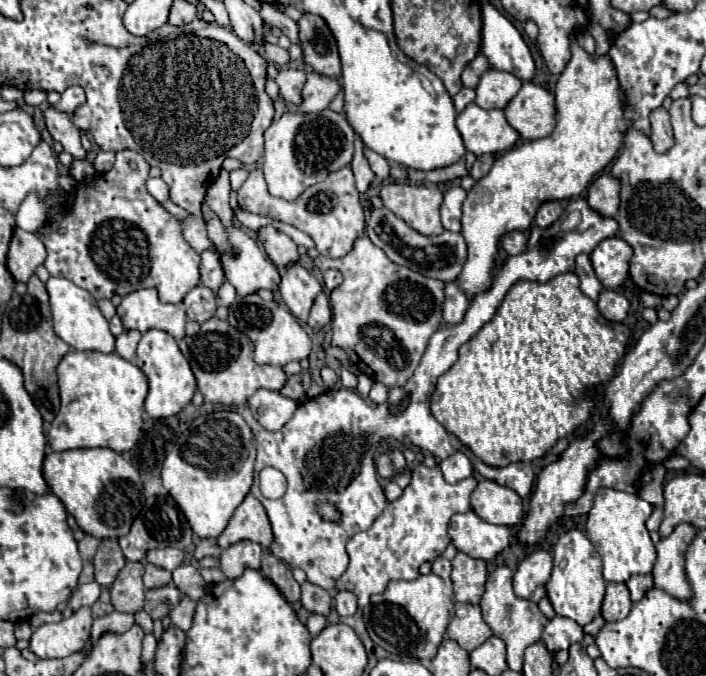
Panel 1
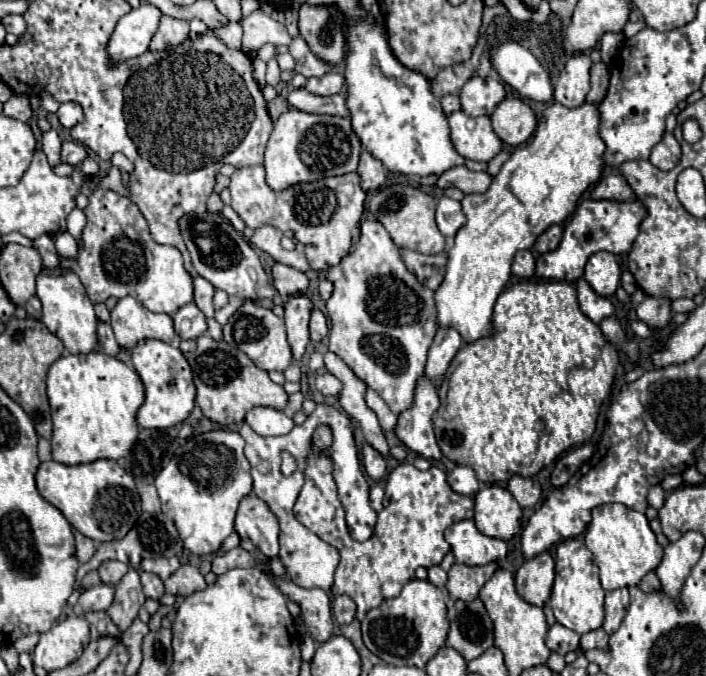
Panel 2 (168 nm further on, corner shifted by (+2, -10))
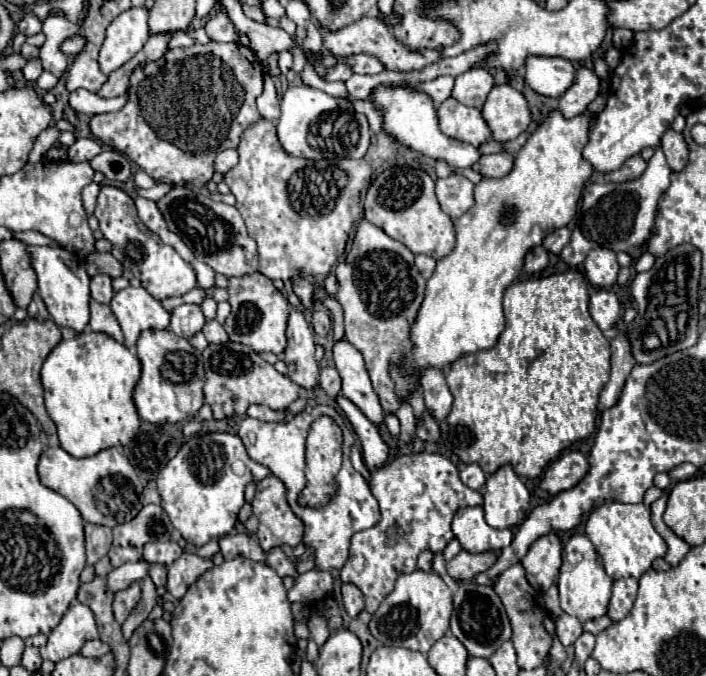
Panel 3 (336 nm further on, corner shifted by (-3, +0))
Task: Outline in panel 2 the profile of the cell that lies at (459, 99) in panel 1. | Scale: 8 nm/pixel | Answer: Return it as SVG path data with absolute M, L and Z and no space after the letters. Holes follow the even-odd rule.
M448 94L448 96L442 96L440 98L440 104L442 104L442 110L444 114L452 114L456 110L460 110L460 100L456 94Z

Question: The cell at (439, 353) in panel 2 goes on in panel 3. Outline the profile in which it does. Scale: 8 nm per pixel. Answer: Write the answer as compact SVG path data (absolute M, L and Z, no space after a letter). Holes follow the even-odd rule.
M425 368L423 378L421 378L421 390L425 398L425 406L435 414L435 418L441 422L445 420L447 412L451 410L453 396L447 388L445 382L445 372L443 368Z

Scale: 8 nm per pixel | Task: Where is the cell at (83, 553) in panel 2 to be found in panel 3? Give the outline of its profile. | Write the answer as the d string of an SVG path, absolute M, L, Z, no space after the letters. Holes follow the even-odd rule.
M85 522L85 546L87 546L87 564L93 566L111 548L111 528Z

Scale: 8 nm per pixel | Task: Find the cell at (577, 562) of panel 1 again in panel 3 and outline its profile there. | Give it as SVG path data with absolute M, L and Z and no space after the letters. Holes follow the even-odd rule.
M573 534L569 542L563 548L563 566L559 572L559 596L561 596L561 608L569 616L577 618L579 622L595 620L607 614L609 598L611 598L611 588L613 580L605 574L603 564L599 562L599 556L591 544L591 540L585 534Z

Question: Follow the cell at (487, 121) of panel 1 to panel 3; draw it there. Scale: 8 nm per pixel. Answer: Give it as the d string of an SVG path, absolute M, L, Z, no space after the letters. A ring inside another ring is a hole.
M447 98L439 106L437 114L439 114L441 132L455 140L467 142L475 148L491 140L491 128L487 126L481 110L477 108L459 104L455 98Z

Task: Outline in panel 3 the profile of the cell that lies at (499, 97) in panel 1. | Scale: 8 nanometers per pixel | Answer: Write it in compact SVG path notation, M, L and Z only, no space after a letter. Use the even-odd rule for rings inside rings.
M477 66L455 78L453 98L465 106L481 108L487 100L487 94L493 90L493 86L495 86L495 80L491 72L483 66Z

